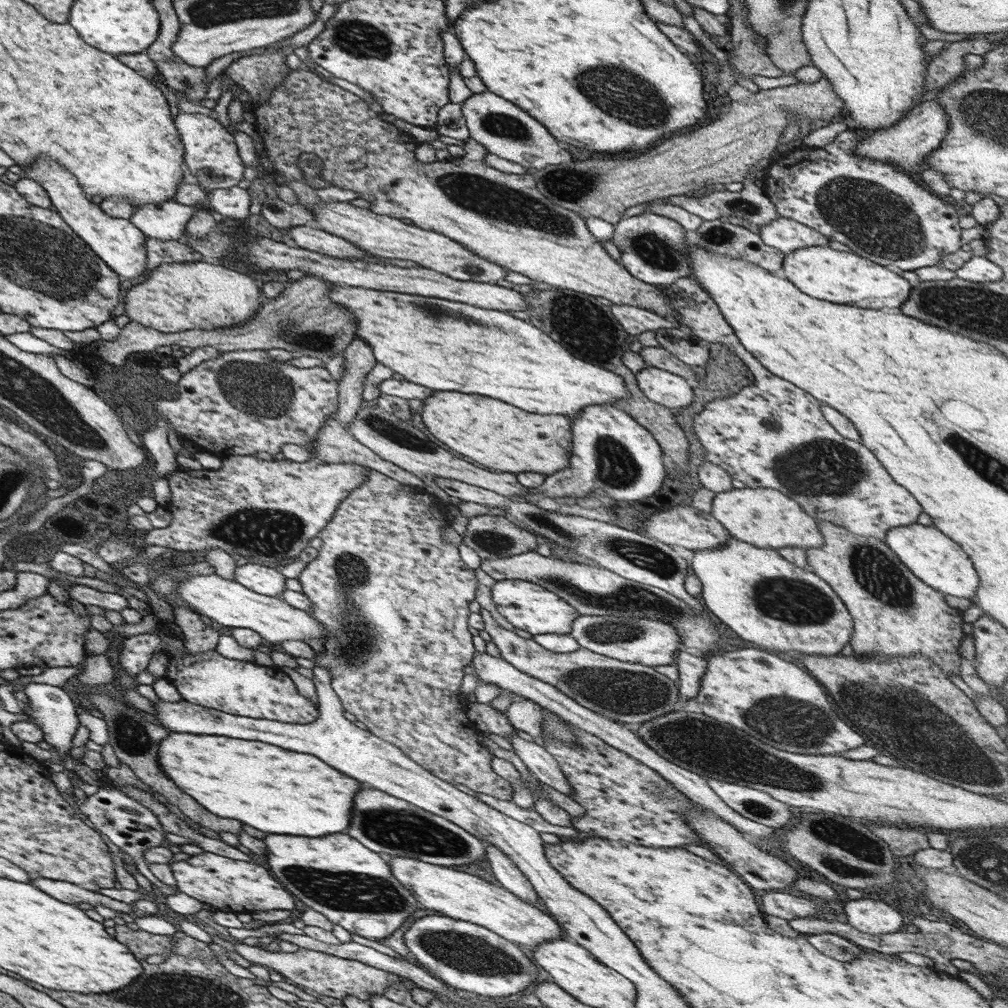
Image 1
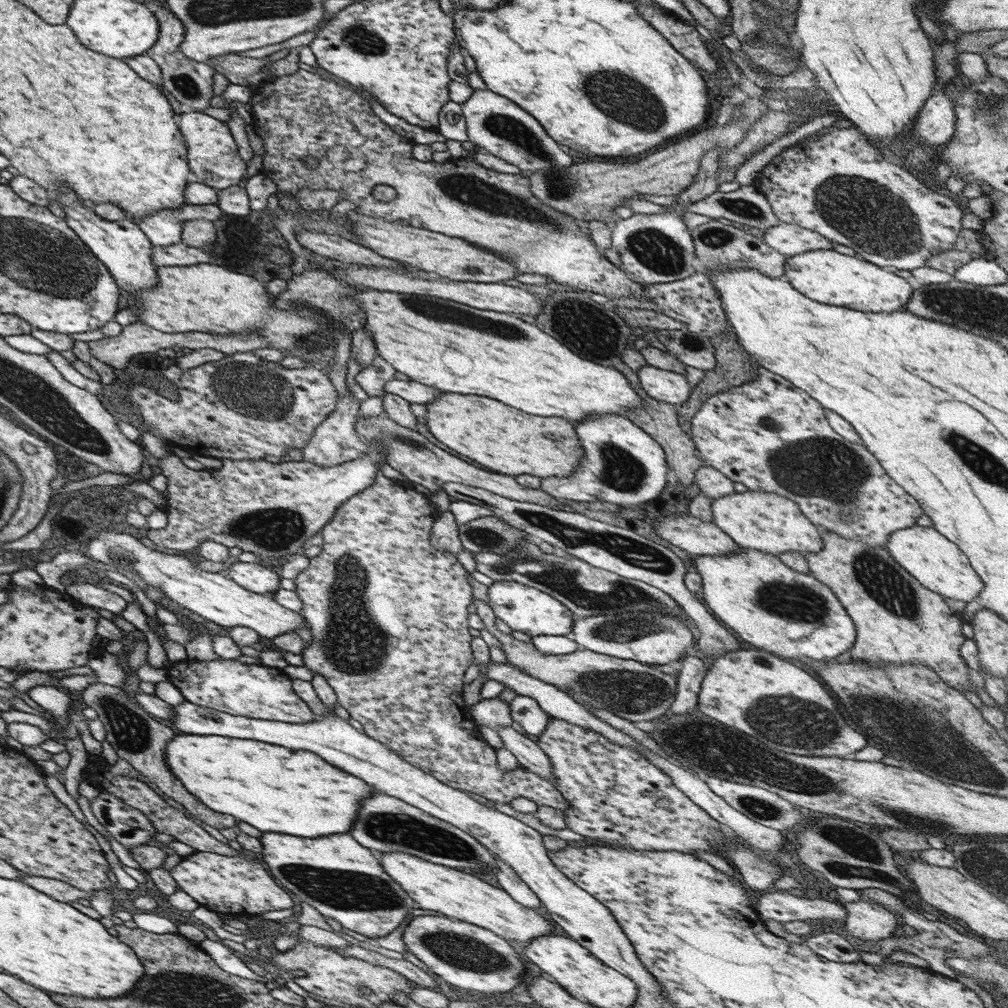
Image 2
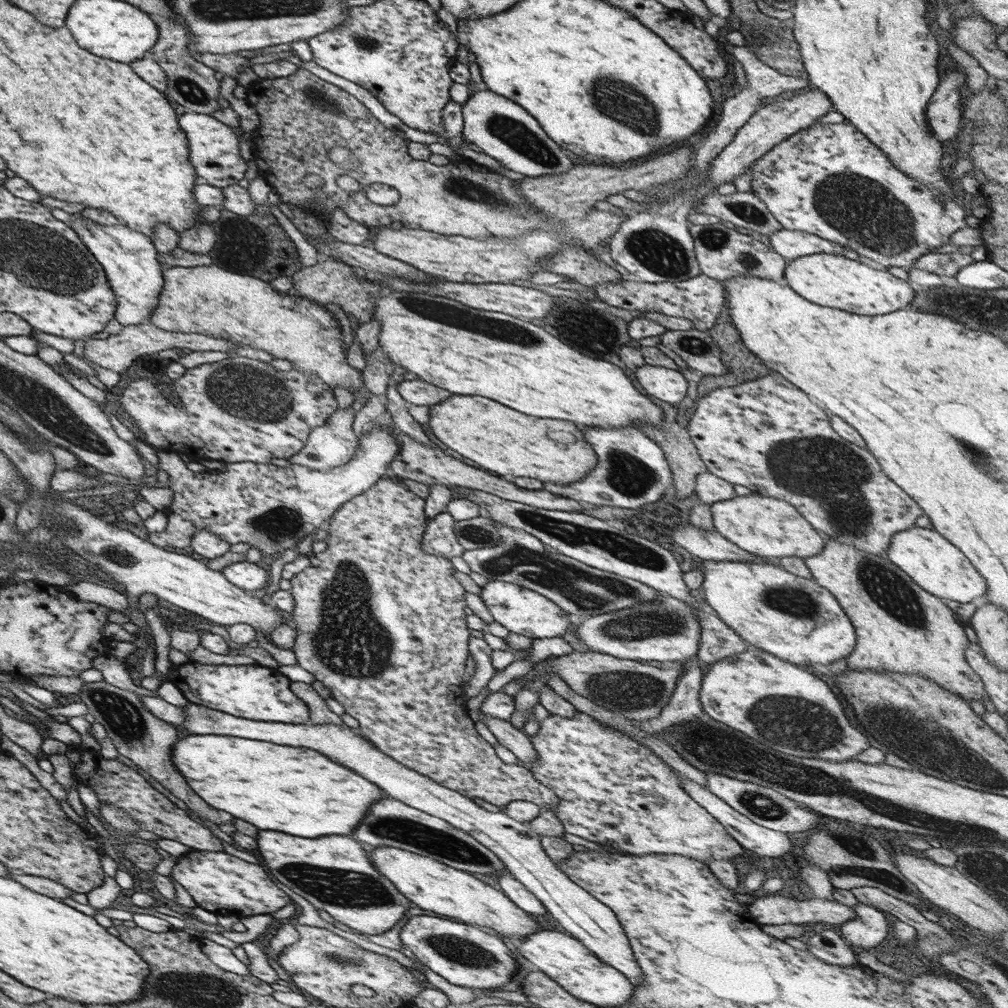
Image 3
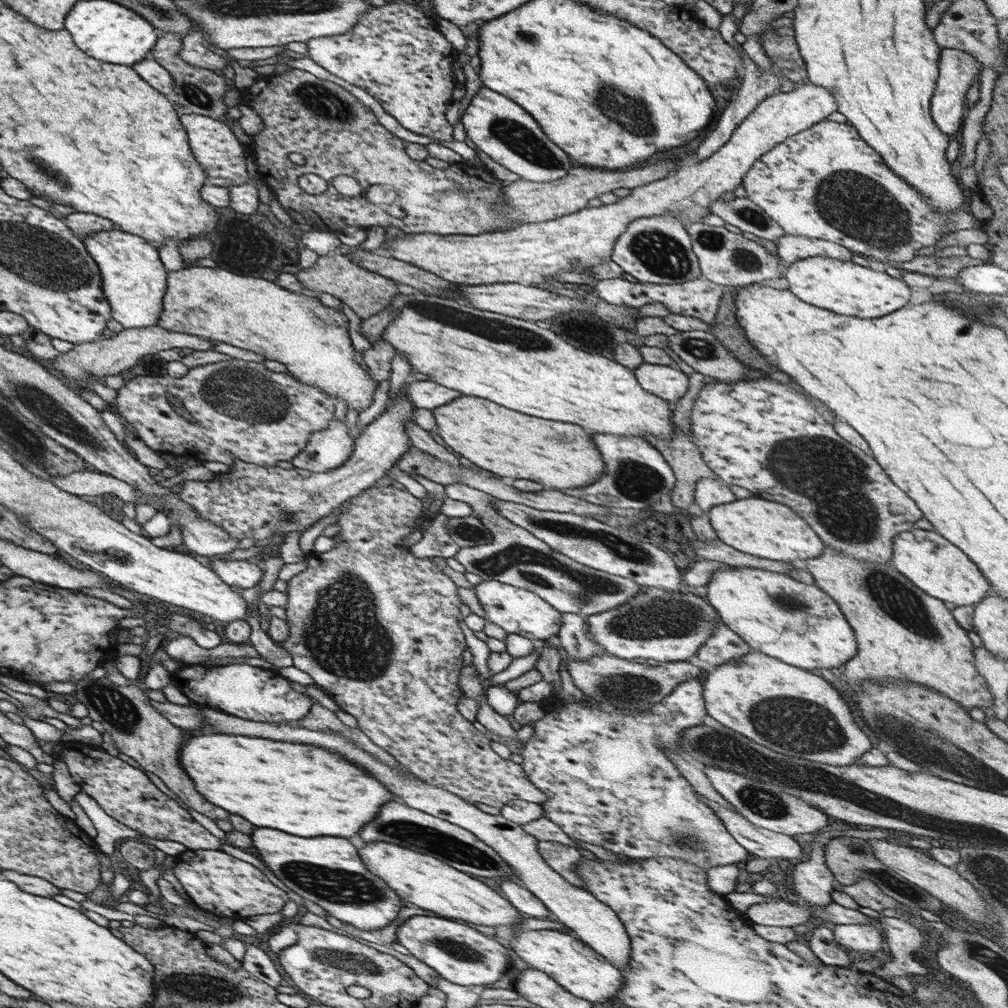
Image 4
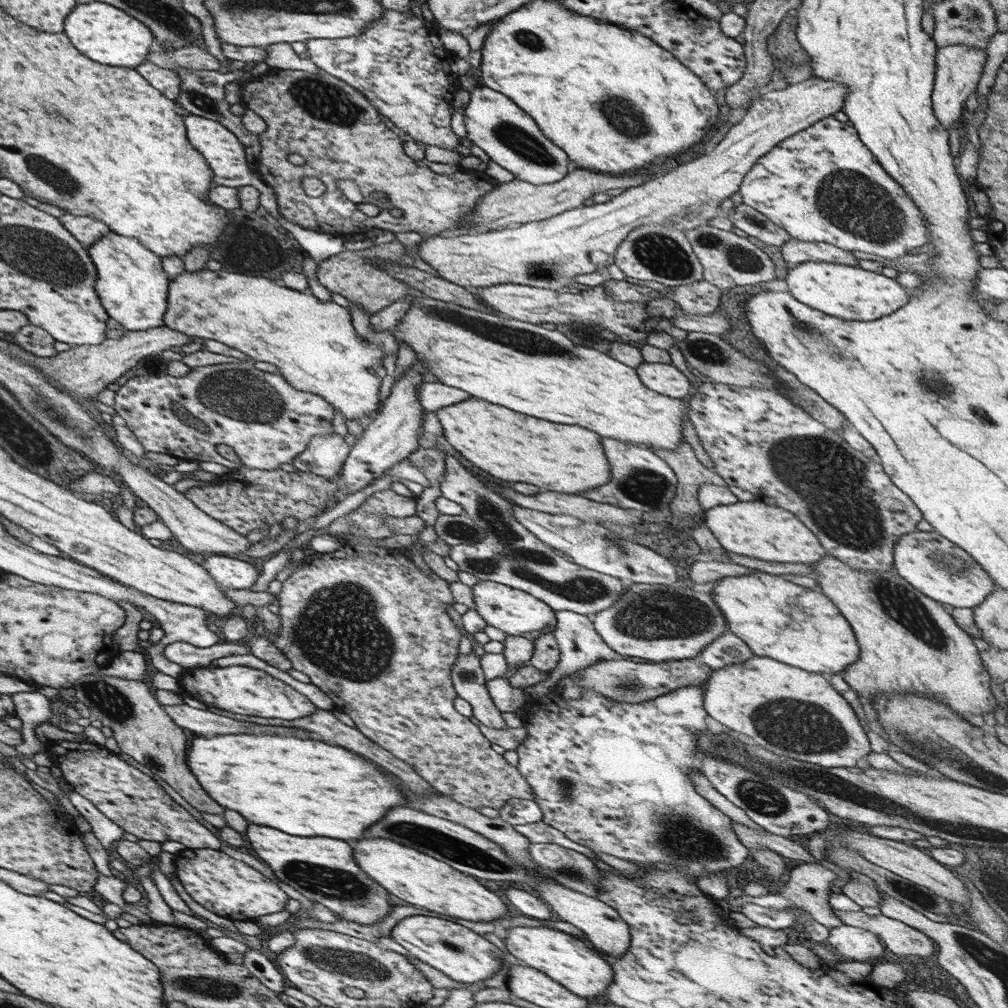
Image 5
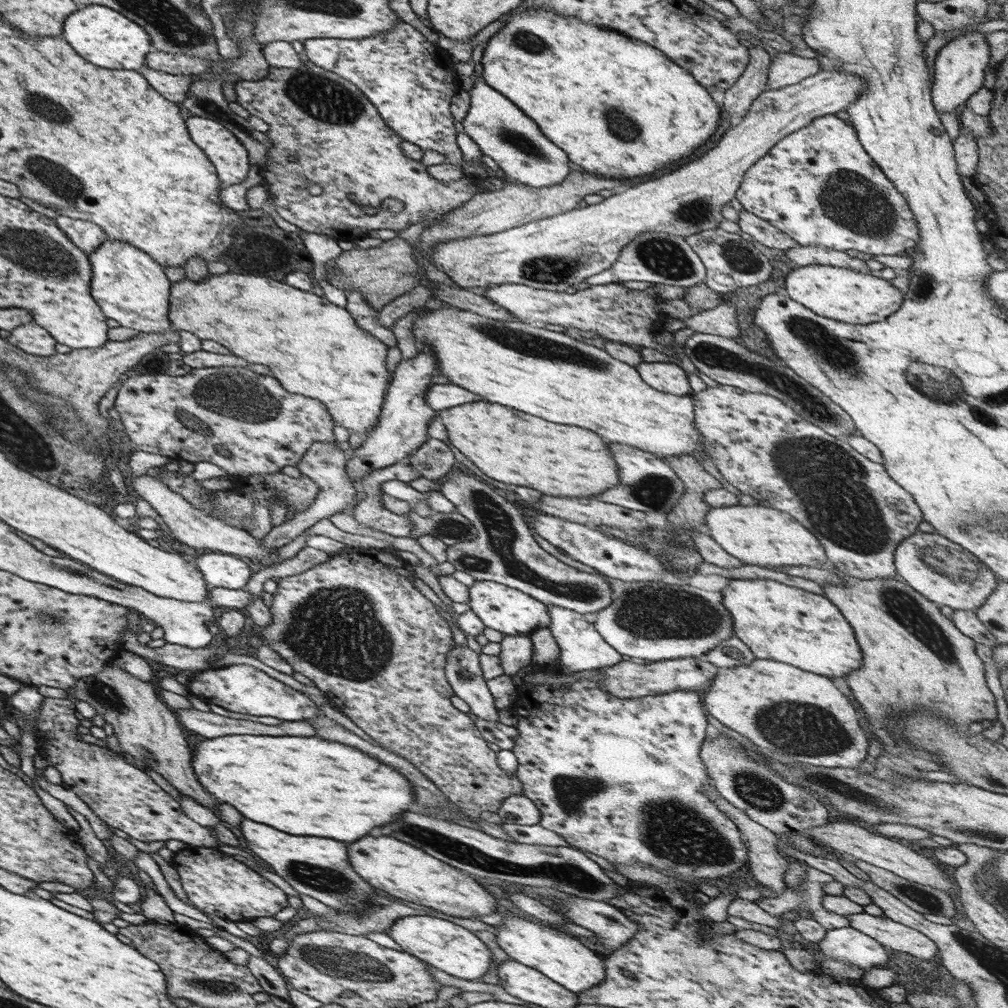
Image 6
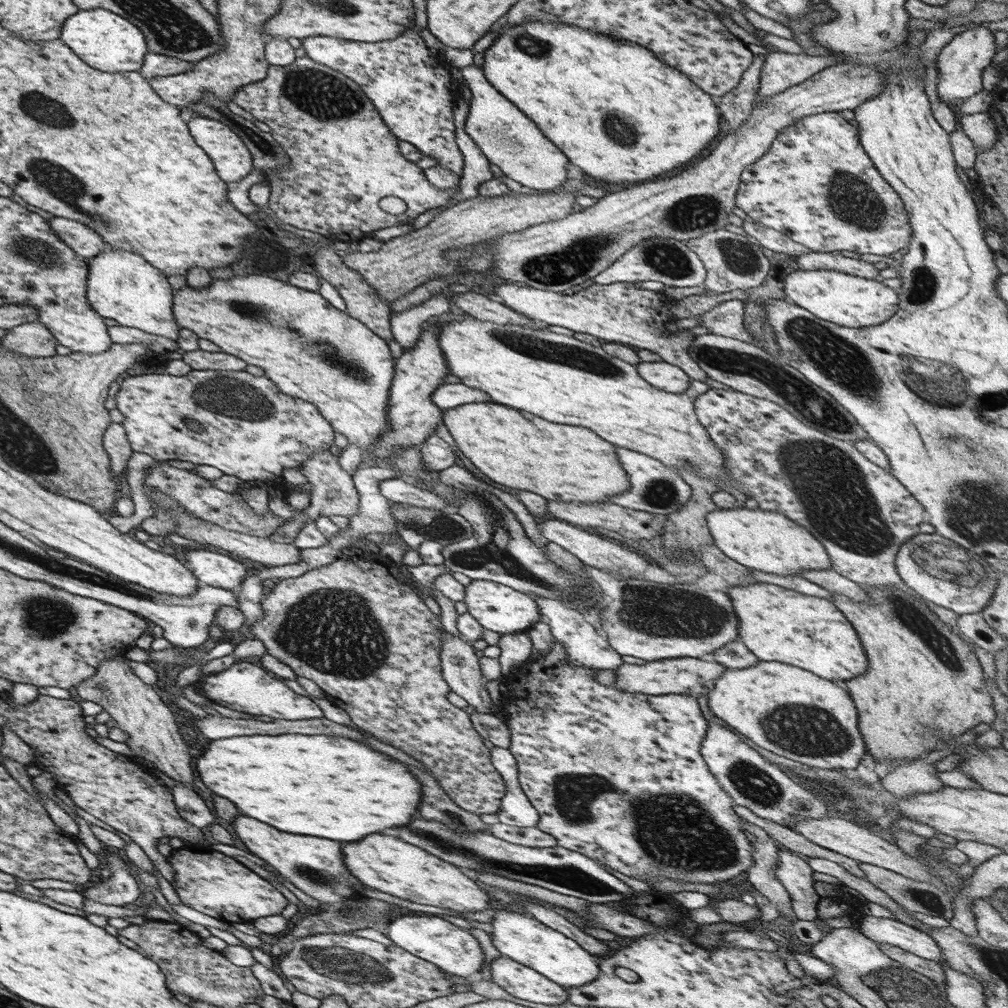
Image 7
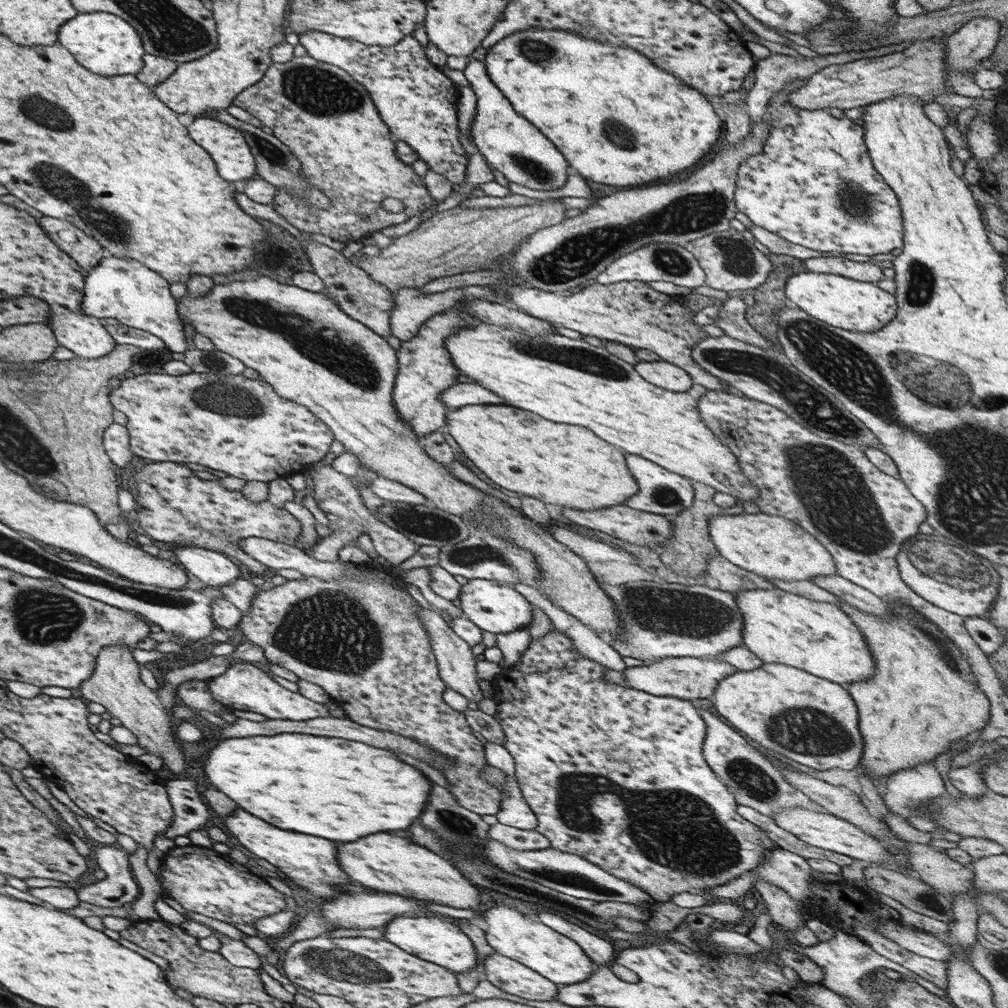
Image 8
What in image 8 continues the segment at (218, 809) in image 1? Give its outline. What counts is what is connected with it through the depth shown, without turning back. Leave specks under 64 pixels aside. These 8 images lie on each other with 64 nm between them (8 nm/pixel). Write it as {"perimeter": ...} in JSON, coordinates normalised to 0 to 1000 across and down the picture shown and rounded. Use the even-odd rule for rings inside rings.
{"perimeter":[[[273,728],[221,734],[209,742],[201,764],[207,778],[225,788],[237,802],[259,812],[261,815],[267,815],[279,823],[309,827],[330,835],[350,835],[372,825],[402,823],[412,815],[412,812],[416,812],[428,782],[426,774],[414,762],[398,756],[390,746],[340,732],[307,728]]]}

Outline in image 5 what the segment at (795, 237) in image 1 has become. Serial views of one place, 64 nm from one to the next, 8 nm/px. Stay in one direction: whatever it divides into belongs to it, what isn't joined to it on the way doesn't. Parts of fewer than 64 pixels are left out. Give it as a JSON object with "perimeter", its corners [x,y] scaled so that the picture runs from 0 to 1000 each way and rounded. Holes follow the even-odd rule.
{"perimeter":[[[784,236],[774,245],[774,251],[777,258],[786,263],[794,260],[803,260],[804,258],[813,258],[814,260],[849,264],[851,255],[844,249],[834,248],[825,242],[818,240],[795,240],[788,236]]]}

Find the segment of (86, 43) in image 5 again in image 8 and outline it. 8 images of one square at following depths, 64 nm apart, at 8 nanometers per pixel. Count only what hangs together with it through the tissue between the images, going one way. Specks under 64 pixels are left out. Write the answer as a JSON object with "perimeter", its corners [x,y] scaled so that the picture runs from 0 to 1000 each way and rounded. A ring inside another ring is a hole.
{"perimeter":[[[76,13],[58,28],[56,42],[71,54],[76,63],[98,75],[136,73],[141,66],[143,50],[138,35],[124,20],[113,14]]]}

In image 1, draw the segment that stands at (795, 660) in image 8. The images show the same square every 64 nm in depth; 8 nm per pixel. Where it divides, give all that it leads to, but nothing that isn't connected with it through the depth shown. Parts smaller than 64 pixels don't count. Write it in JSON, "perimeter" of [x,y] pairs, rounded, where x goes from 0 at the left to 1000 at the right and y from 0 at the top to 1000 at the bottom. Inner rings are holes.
{"perimeter":[[[724,535],[707,546],[688,546],[684,568],[691,573],[699,605],[720,626],[759,645],[769,647],[795,647],[826,651],[842,637],[846,618],[838,601],[824,582],[802,563],[781,558],[766,544],[751,544],[740,538]]]}

